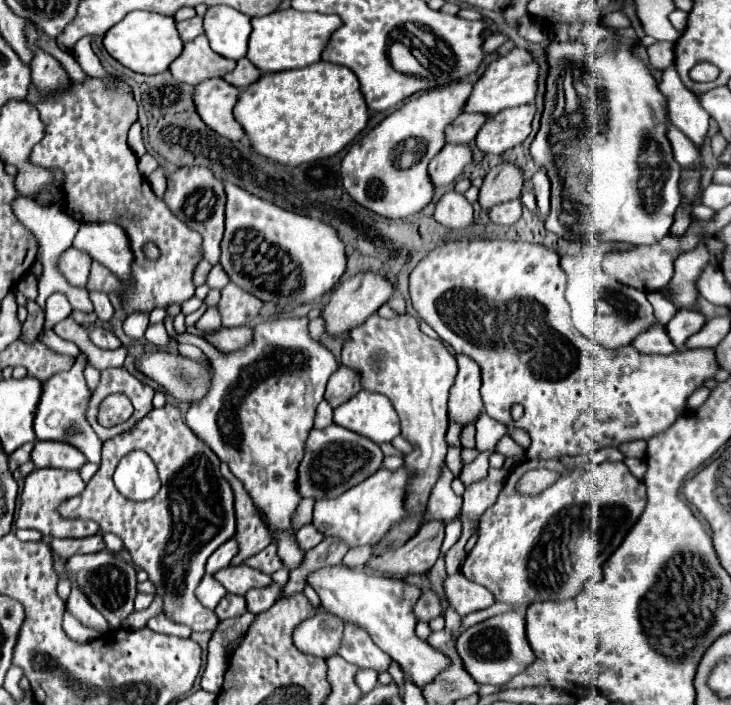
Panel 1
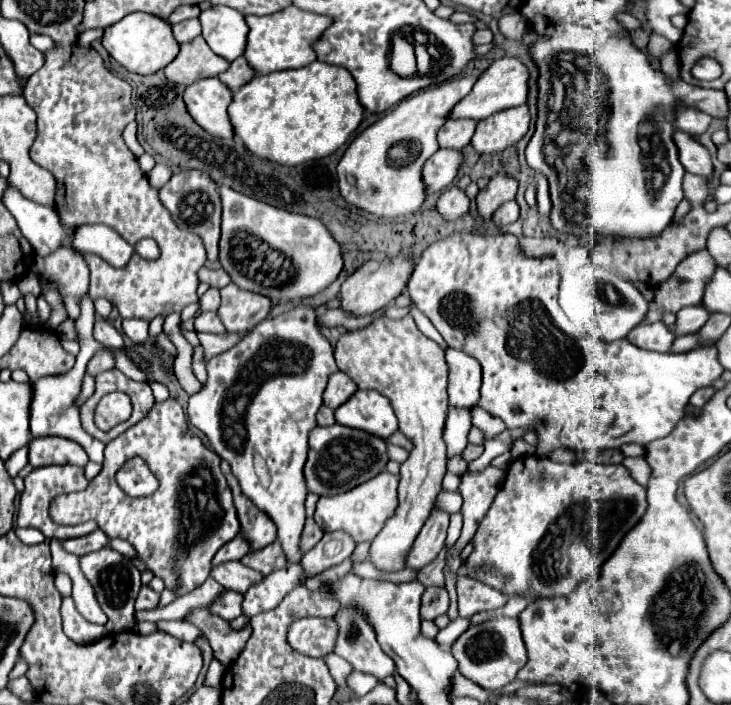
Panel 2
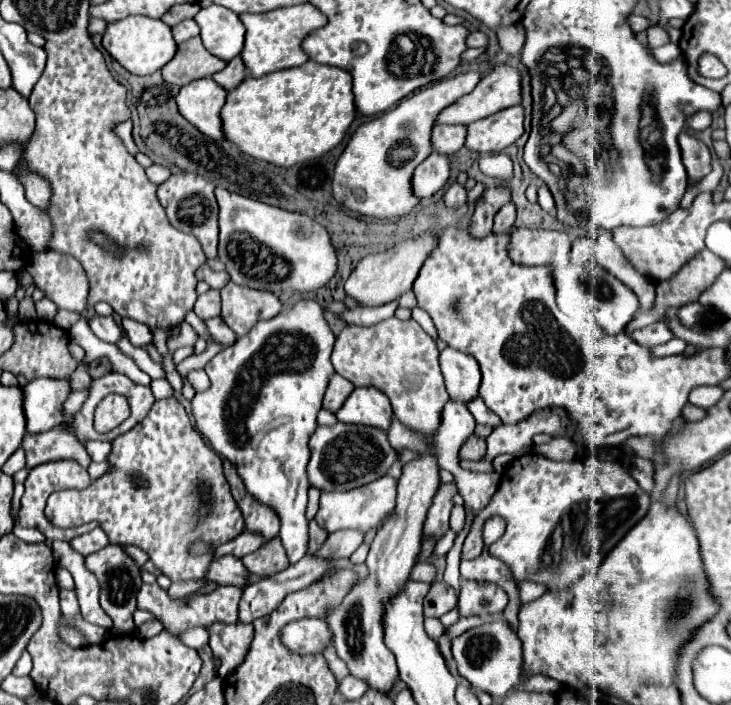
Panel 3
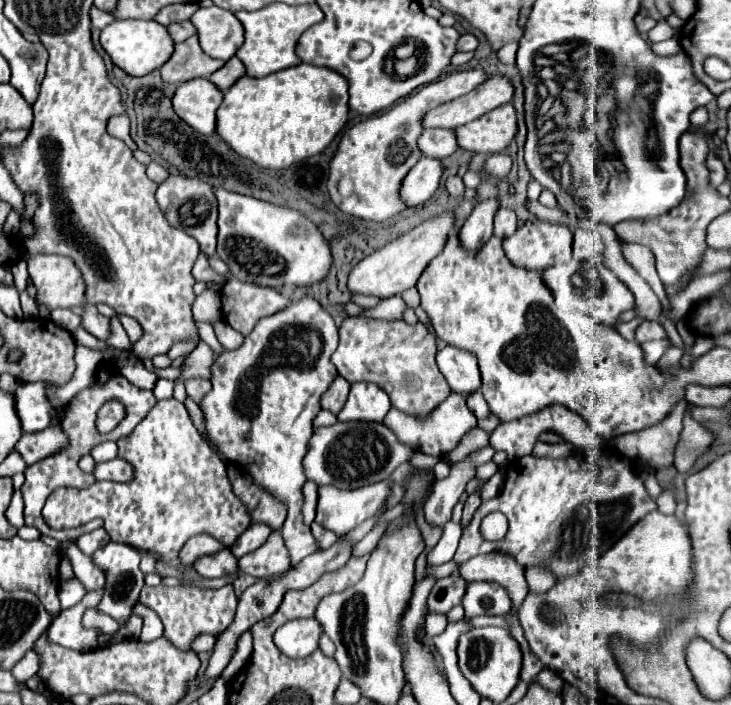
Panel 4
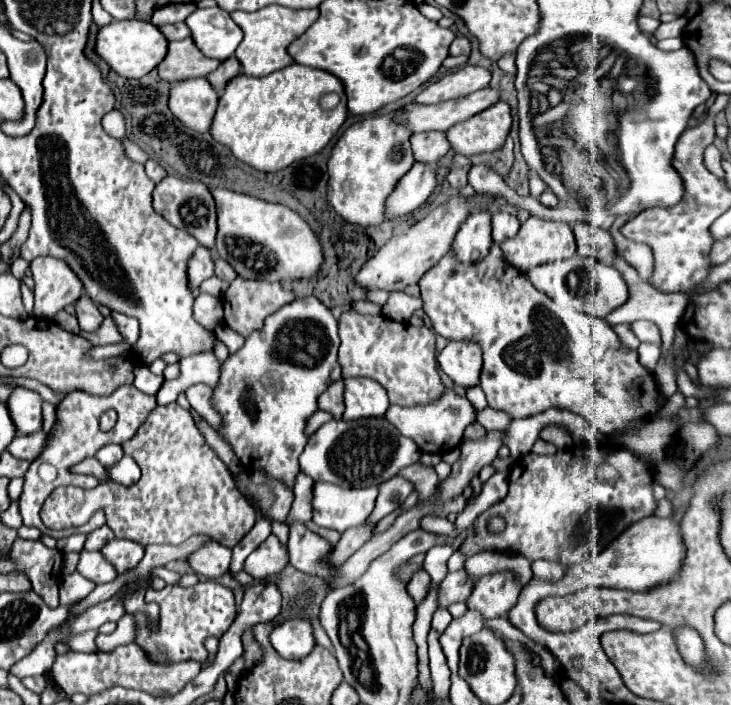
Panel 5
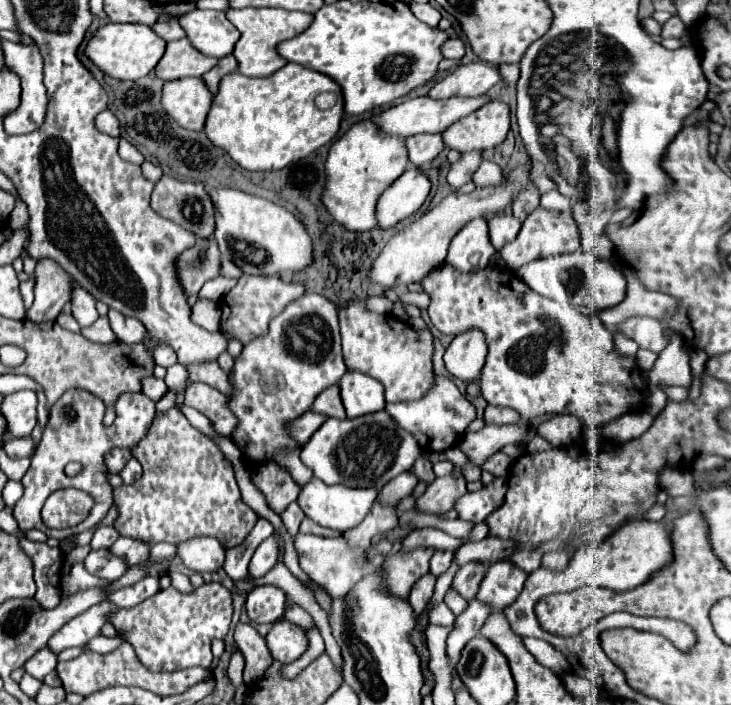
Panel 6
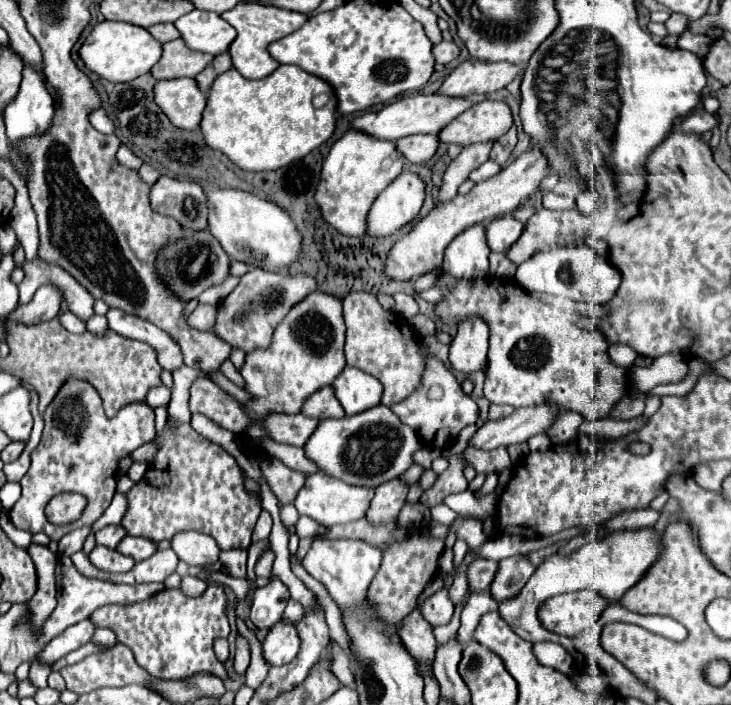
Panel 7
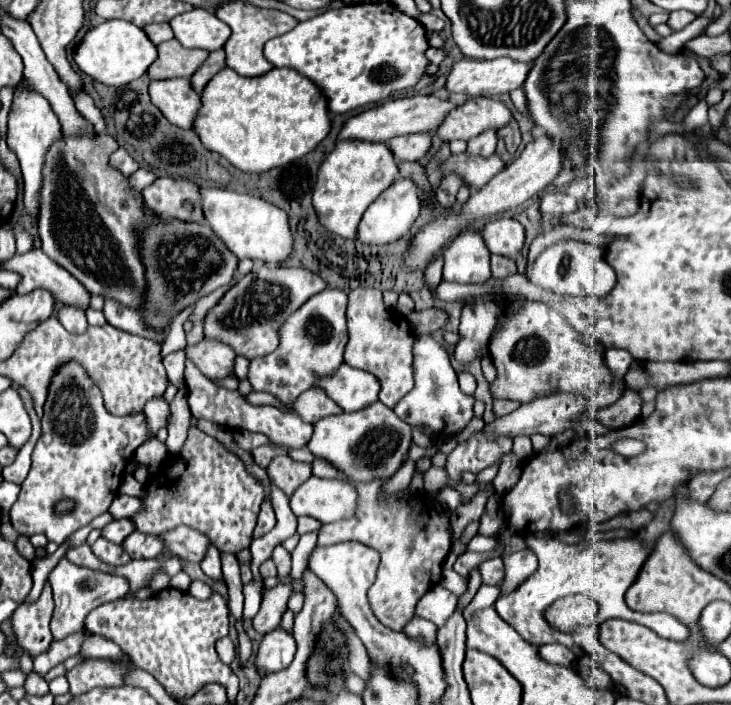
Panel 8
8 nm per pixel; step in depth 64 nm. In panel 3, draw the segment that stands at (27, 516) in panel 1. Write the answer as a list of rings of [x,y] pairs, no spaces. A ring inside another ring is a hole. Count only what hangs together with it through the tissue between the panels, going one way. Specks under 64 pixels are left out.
[[[58,460],[58,462],[48,462],[48,464],[40,464],[36,468],[30,470],[24,486],[26,486],[26,492],[20,500],[20,512],[18,512],[18,524],[20,526],[30,526],[30,528],[36,528],[40,530],[48,540],[66,540],[70,542],[72,538],[76,536],[82,536],[90,530],[94,530],[98,524],[96,522],[88,522],[86,526],[80,526],[80,528],[70,528],[70,530],[62,530],[62,528],[56,528],[54,524],[50,522],[44,522],[44,506],[46,506],[46,498],[52,494],[52,492],[58,492],[58,490],[84,490],[88,488],[90,484],[90,476],[88,472],[78,466],[74,460]]]

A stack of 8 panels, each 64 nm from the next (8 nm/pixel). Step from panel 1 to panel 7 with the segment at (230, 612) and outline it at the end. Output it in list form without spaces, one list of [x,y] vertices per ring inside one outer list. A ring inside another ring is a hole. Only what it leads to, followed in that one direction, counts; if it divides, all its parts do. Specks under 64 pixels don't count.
[[[212,584],[202,596],[184,596],[178,588],[160,590],[144,602],[136,604],[112,604],[98,608],[92,614],[98,628],[114,630],[120,644],[134,652],[136,662],[152,676],[172,680],[188,678],[200,670],[212,672],[220,678],[226,676],[224,664],[216,660],[212,644],[216,638],[226,638],[230,634],[230,624],[226,618],[226,594],[224,588]]]

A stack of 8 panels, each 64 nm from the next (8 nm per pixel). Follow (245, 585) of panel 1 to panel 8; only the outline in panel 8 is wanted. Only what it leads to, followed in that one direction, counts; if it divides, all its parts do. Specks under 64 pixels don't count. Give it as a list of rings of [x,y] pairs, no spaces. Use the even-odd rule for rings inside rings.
[[[180,526],[174,528],[172,532],[166,532],[162,540],[168,550],[172,550],[176,556],[188,562],[202,562],[210,546],[210,538],[206,534],[196,532],[194,528],[188,526]]]

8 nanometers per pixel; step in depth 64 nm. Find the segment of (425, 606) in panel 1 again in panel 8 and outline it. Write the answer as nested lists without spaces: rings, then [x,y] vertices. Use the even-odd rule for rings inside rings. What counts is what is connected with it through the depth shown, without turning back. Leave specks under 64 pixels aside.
[[[490,558],[490,560],[482,562],[482,564],[478,564],[478,572],[482,576],[482,584],[498,586],[500,580],[502,580],[502,574],[504,574],[502,558]]]

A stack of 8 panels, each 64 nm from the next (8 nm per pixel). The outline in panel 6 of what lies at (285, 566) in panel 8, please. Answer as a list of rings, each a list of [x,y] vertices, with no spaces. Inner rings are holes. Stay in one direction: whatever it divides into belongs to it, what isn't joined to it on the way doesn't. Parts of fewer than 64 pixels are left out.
[[[256,586],[246,596],[248,618],[256,624],[276,622],[284,614],[284,591],[276,586]]]

